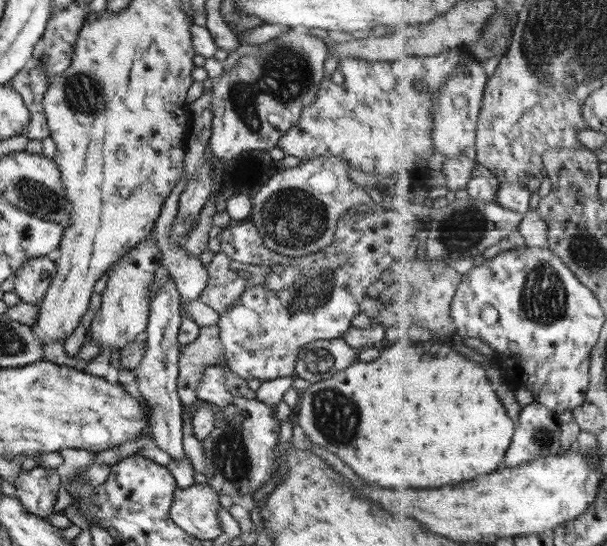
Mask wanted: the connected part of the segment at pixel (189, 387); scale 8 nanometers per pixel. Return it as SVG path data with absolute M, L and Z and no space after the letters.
M216 324L201 327L194 341L180 346L177 357L177 396L182 404L188 406L198 400L195 389L202 371L217 364L224 356L218 332Z

